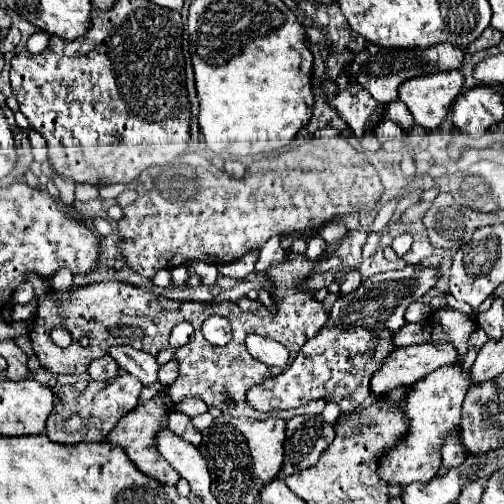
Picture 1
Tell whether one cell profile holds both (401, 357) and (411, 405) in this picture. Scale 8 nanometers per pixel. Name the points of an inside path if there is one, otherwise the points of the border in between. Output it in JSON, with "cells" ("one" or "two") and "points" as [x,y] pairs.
{"cells":"two","points":[[405,385],[412,385],[414,382],[417,382],[417,379],[427,377],[428,374],[440,369],[442,366],[458,365],[460,363]]}

